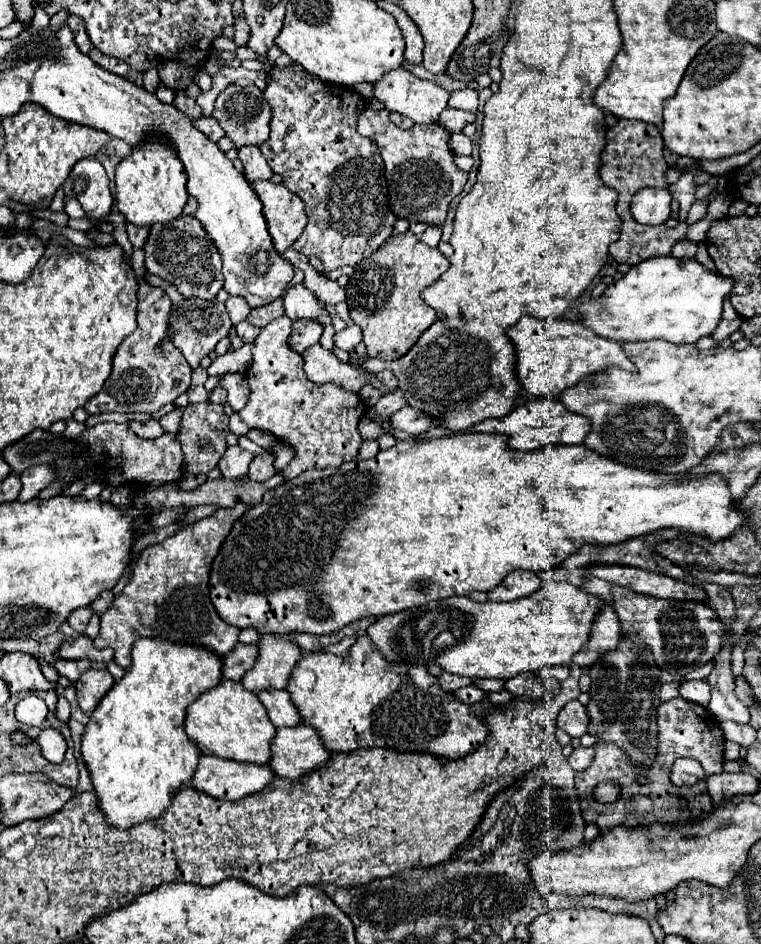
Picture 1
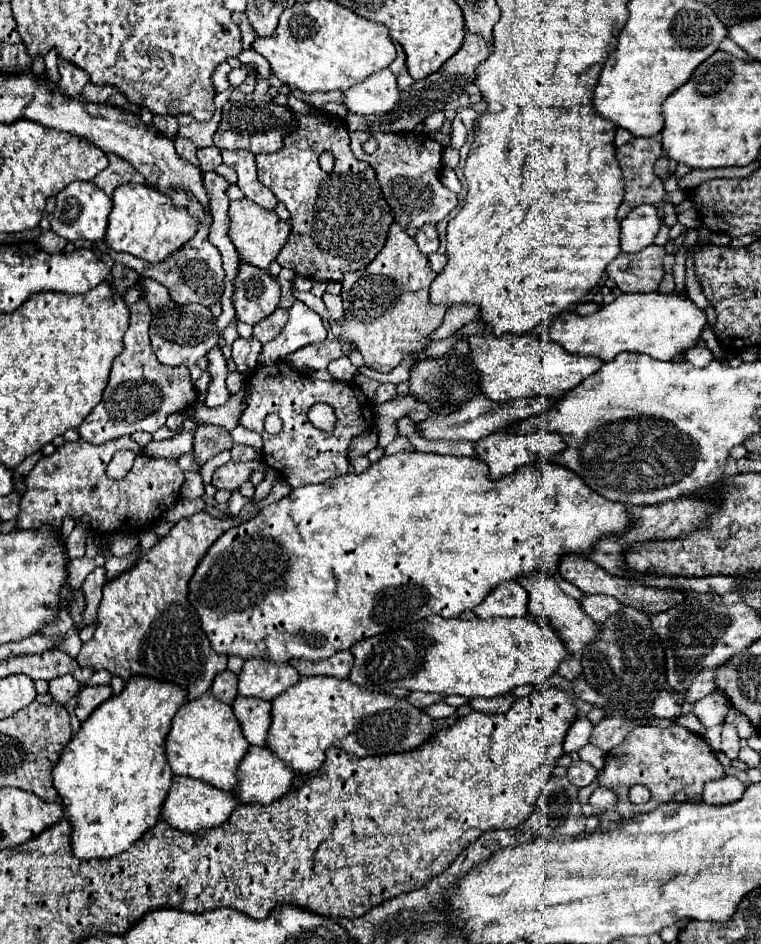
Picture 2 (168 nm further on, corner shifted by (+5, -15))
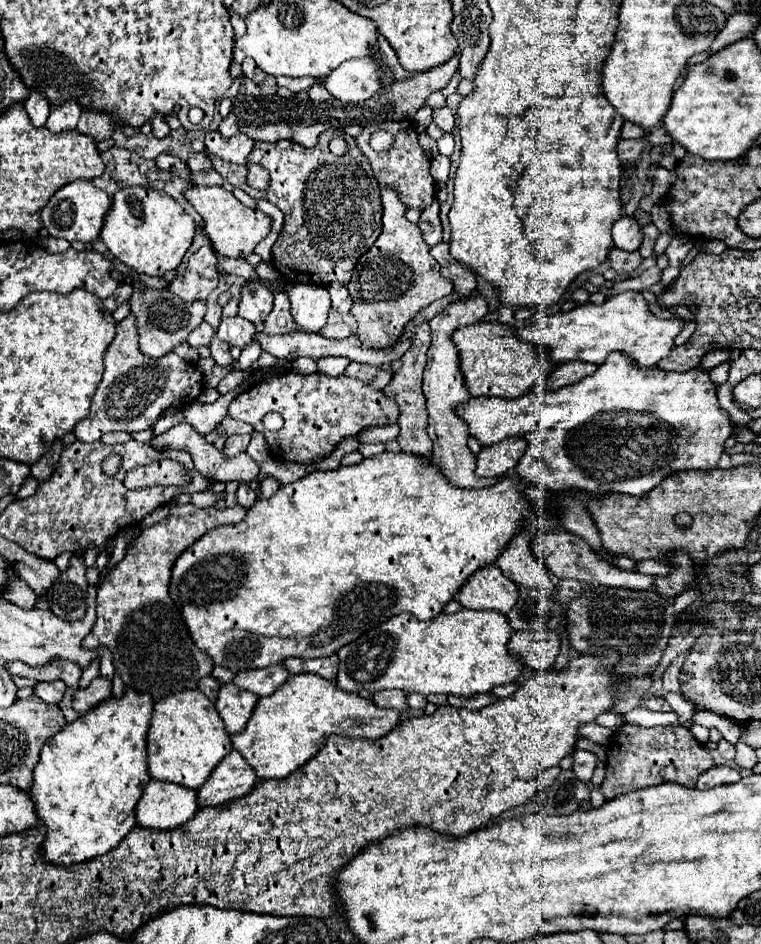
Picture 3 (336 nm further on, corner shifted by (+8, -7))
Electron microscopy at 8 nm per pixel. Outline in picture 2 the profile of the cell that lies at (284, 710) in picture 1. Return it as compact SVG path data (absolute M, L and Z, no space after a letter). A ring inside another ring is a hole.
M237 697L233 701L235 715L251 745L267 745L271 725L271 703L255 697Z

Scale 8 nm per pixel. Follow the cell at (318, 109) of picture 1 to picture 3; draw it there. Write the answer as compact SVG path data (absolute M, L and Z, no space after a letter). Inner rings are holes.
M324 131L318 145L312 149L306 149L294 141L256 141L248 161L268 169L270 187L266 191L252 191L246 185L246 165L228 163L204 149L204 153L212 159L214 171L250 197L266 199L284 213L284 229L272 247L272 257L286 283L348 283L360 255L374 245L374 239L382 231L380 189L372 175L370 163L360 153L354 137L348 135L342 137L346 137L350 153L344 157L332 155L328 143L334 135L334 131Z

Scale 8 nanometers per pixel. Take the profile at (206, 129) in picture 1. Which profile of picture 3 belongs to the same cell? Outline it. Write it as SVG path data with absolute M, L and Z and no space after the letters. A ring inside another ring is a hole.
M192 153L186 163L192 171L210 171L210 159L204 153Z

